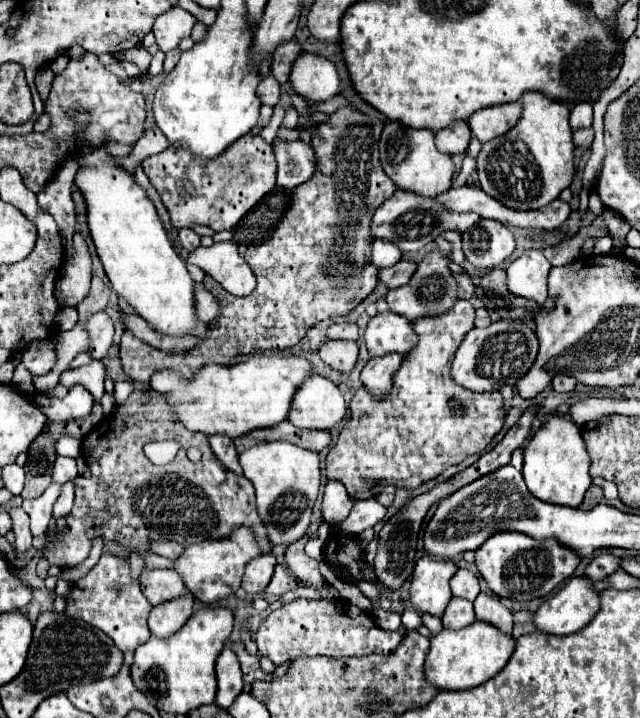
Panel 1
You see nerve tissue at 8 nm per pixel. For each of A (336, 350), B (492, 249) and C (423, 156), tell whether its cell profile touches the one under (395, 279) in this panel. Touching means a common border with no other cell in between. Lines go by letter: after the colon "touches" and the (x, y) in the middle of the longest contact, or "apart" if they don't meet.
A: apart
B: apart
C: apart

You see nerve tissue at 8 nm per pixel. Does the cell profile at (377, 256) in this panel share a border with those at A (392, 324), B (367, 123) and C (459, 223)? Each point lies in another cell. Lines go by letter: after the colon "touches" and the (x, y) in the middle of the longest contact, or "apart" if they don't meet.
A: apart
B: touches (370, 256)
C: touches (391, 242)

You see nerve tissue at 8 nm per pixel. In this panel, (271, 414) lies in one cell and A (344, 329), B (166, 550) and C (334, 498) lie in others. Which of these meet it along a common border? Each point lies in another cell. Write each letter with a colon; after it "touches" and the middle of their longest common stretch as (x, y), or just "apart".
A: apart
B: apart
C: apart

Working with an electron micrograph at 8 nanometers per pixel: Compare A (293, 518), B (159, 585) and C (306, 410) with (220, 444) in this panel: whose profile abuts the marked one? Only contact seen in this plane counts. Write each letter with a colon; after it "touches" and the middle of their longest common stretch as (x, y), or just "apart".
A: touches (240, 464)
B: apart
C: apart

